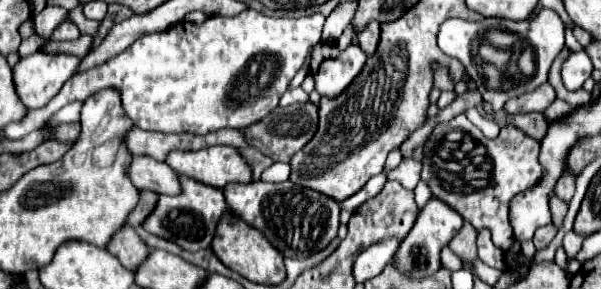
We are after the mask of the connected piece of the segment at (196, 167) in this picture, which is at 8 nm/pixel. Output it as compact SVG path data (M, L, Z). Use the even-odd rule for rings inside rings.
M209 146L197 152L175 150L165 162L177 174L189 174L189 178L215 188L225 188L229 182L251 182L251 168L233 146Z

